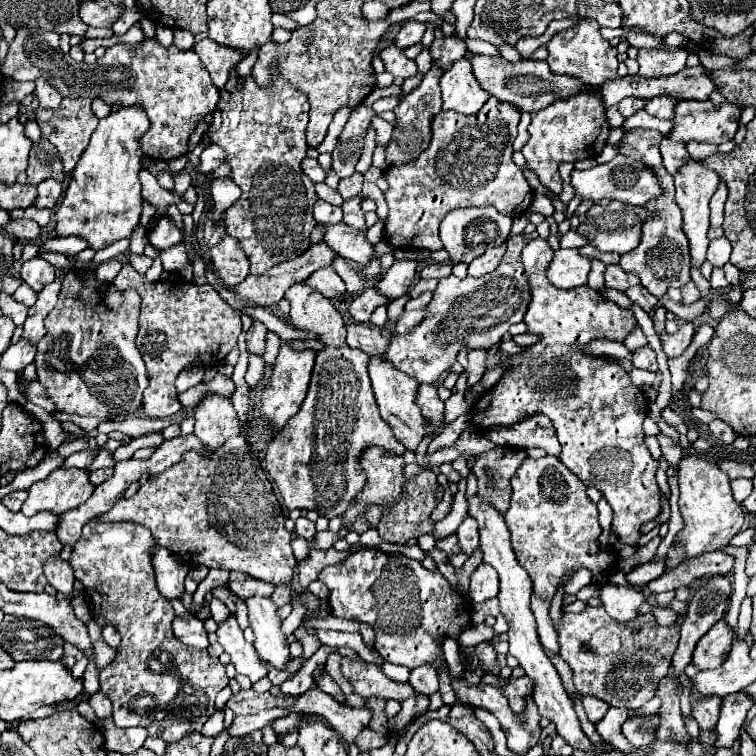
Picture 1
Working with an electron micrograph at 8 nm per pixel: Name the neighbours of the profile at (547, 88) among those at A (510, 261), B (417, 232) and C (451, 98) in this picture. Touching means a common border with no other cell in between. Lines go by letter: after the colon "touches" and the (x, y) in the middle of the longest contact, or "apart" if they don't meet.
A: apart
B: touches (506, 102)
C: touches (476, 80)

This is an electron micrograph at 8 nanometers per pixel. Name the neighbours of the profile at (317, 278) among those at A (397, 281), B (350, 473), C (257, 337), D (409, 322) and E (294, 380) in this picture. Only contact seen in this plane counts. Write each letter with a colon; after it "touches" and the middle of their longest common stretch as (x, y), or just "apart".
A: apart
B: touches (316, 289)
C: apart
D: apart
E: apart

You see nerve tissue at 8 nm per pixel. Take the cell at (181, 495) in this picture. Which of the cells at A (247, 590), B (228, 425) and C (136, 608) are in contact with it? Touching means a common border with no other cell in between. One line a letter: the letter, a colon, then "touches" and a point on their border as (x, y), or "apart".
A: touches (253, 576)
B: touches (224, 442)
C: touches (131, 522)

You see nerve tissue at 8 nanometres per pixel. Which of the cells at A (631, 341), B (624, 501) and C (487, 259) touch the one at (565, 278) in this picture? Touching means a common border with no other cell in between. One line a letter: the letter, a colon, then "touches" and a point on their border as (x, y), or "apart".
A: apart
B: touches (554, 284)
C: apart

